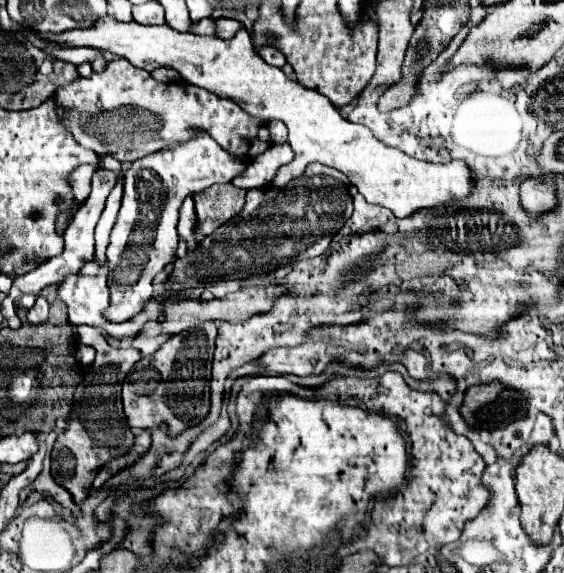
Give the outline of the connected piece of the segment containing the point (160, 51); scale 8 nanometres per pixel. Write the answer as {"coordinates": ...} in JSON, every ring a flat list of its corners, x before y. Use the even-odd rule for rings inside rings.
{"coordinates":[[113,16,97,18,89,30,71,30,61,36,43,36,59,44,95,46,109,50,121,58,127,58,133,66,155,70,173,68,189,84,211,90,223,98,235,100,249,116,263,122,281,120,289,128,289,144,295,157,273,178,273,186,283,188,291,180,299,178,313,162,325,164,343,172,351,184,365,196,369,204,381,204,397,218,405,218,419,208,433,208,449,198,465,198,469,192,471,176,461,160,447,164,433,164,415,160,397,148,379,142,369,128,345,120,329,98,315,90,303,88,297,80,291,80,281,68,265,64,257,54,247,30,239,30,233,40,205,38,191,32,177,32,169,26,143,26,137,22,117,22]]}

